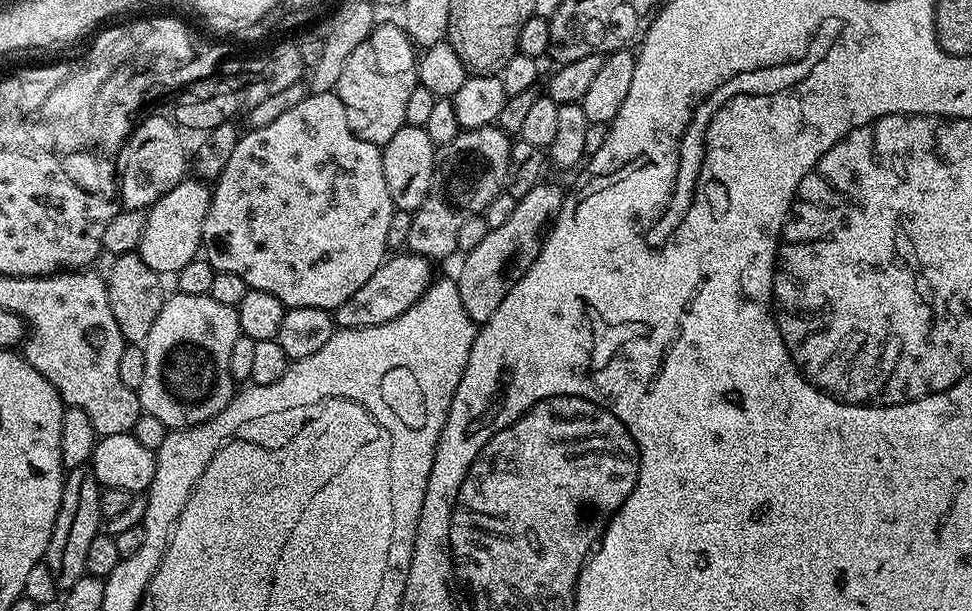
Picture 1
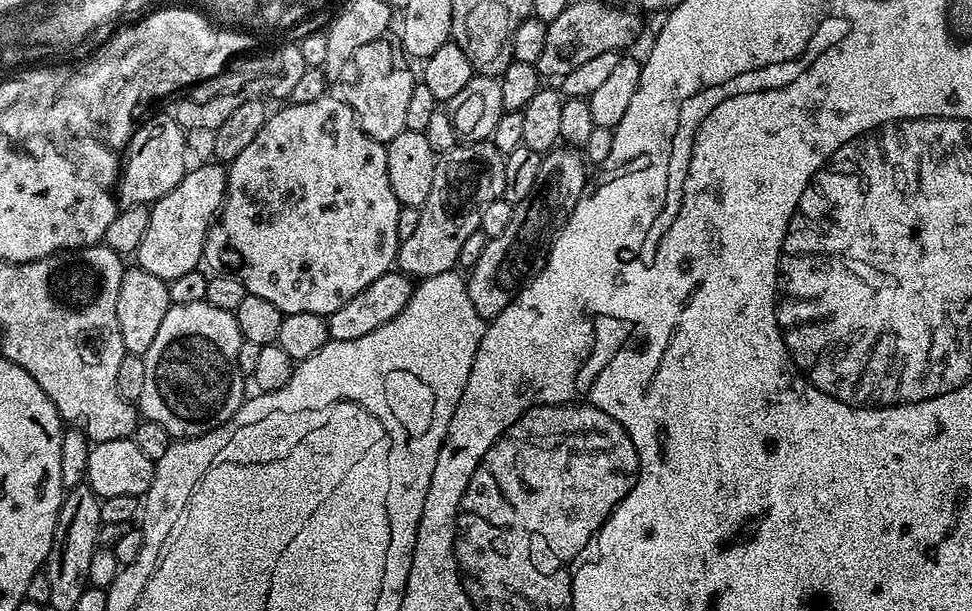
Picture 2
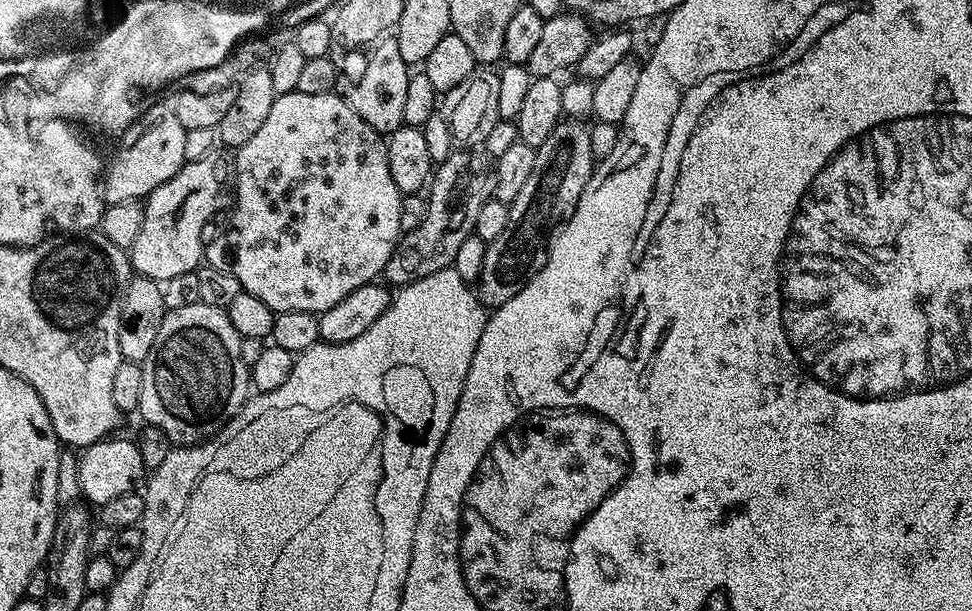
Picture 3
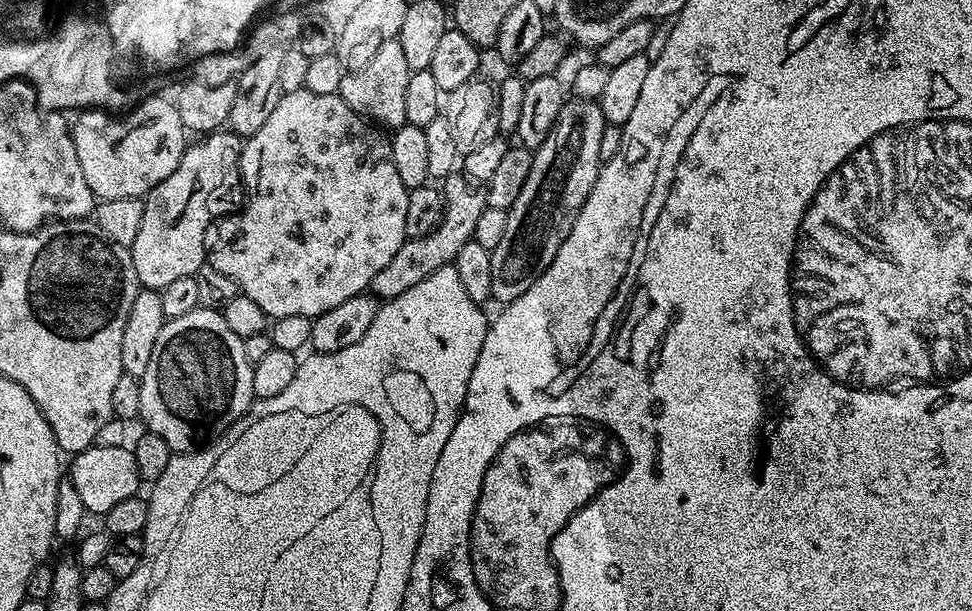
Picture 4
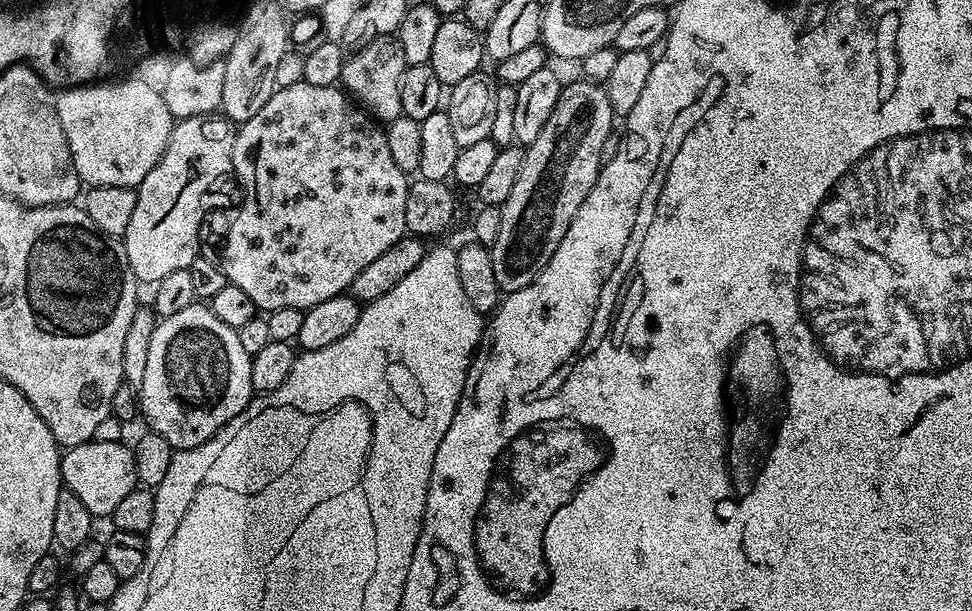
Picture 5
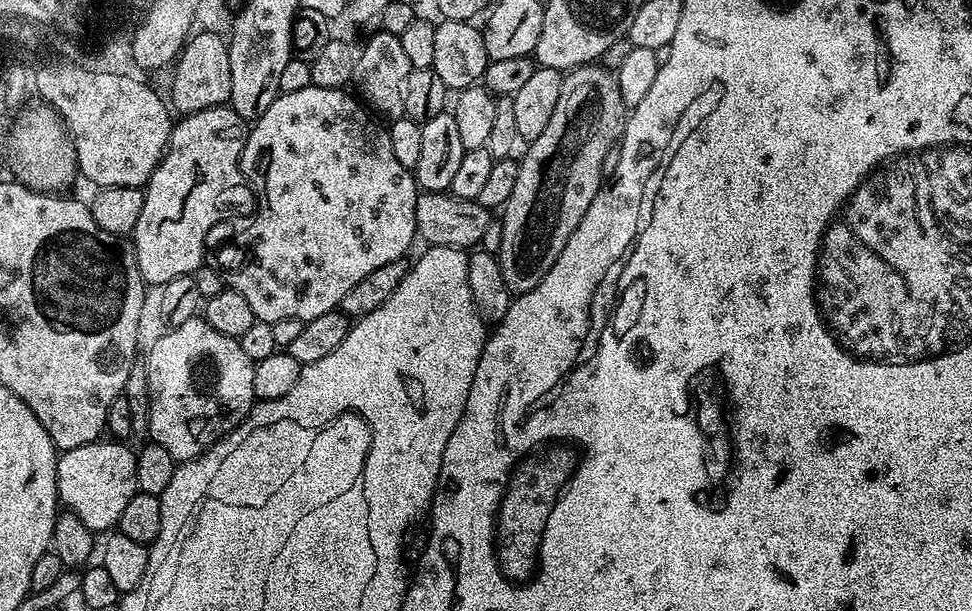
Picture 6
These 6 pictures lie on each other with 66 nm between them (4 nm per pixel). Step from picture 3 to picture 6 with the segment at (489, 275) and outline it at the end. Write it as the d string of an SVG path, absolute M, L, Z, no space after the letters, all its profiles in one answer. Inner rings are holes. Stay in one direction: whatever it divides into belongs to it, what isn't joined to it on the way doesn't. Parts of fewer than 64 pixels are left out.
M593 62L581 64L564 76L562 94L558 94L558 106L554 106L554 114L546 130L542 130L542 134L529 143L527 154L519 161L514 194L510 194L502 209L502 246L498 255L502 278L506 278L509 292L519 294L534 290L550 266L554 266L558 254L562 254L570 234L574 234L578 222L582 222L586 210L590 210L590 202L594 202L602 186L602 162L606 152L616 146L624 135L625 119L622 94L618 94L618 82L609 69Z

